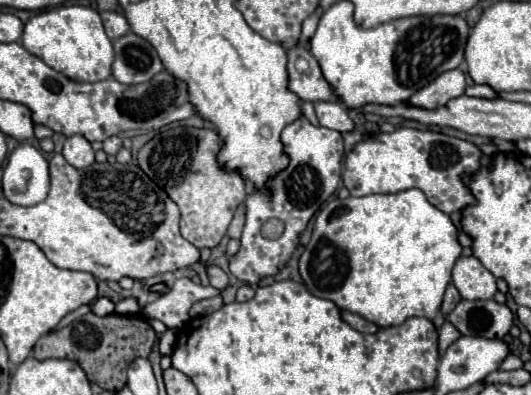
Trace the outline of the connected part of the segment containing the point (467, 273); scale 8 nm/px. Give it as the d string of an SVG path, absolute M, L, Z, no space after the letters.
M460 256L452 270L452 284L466 300L486 300L496 294L496 278L476 256Z

